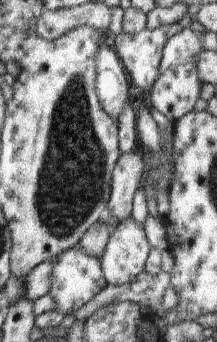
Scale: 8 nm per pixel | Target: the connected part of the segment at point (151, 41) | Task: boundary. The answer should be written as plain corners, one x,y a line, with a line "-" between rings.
179,23
156,29
145,27
137,34
121,32
115,36
115,52
131,80
141,90
151,90
157,75
165,43
182,29

